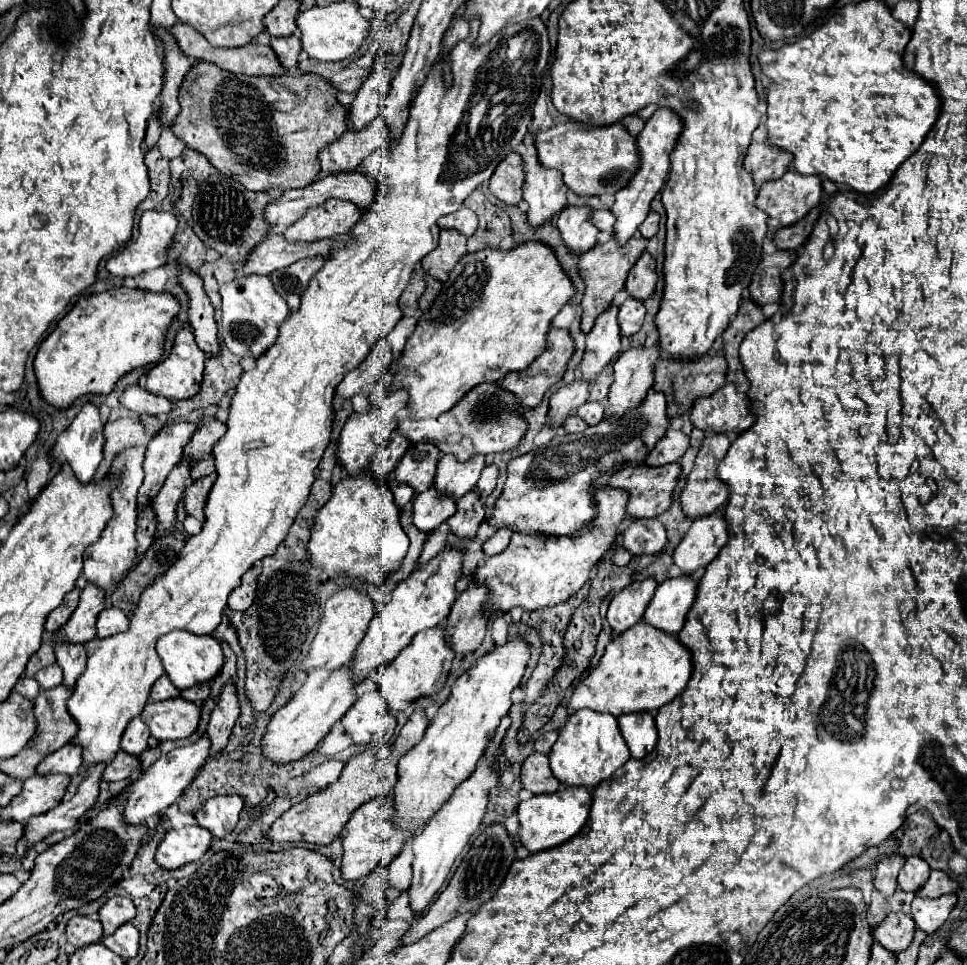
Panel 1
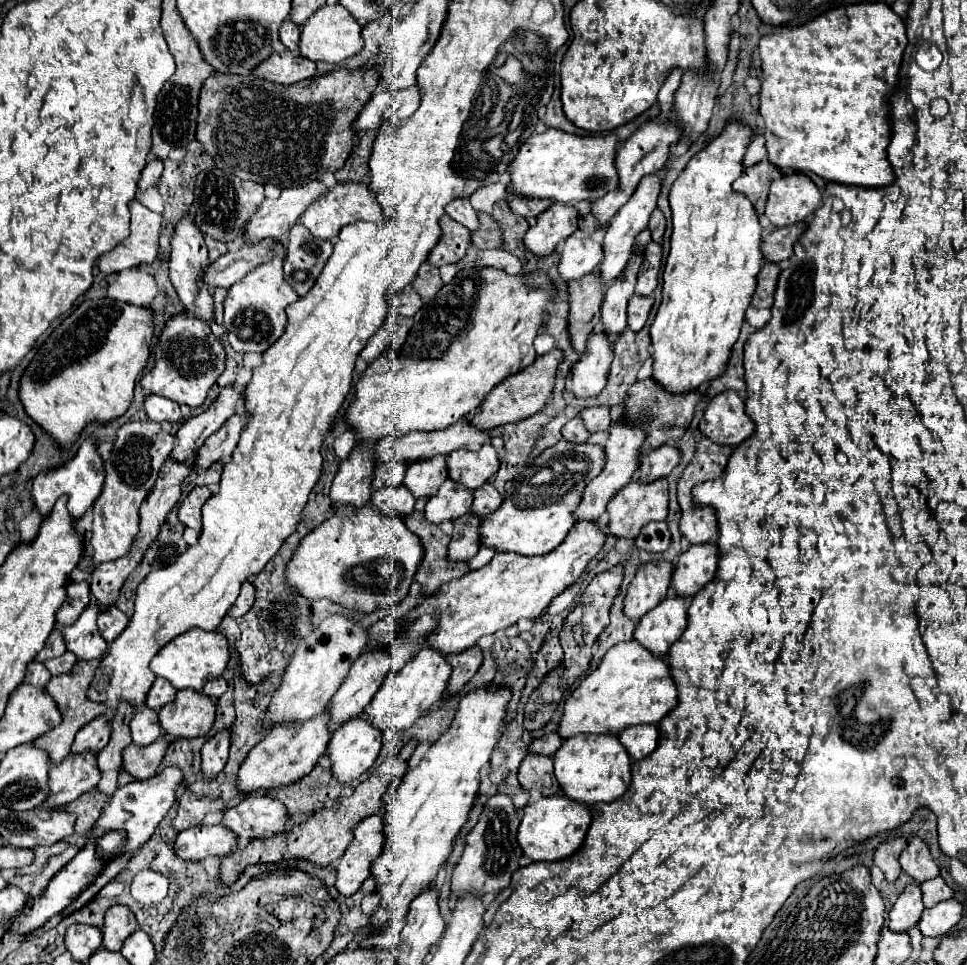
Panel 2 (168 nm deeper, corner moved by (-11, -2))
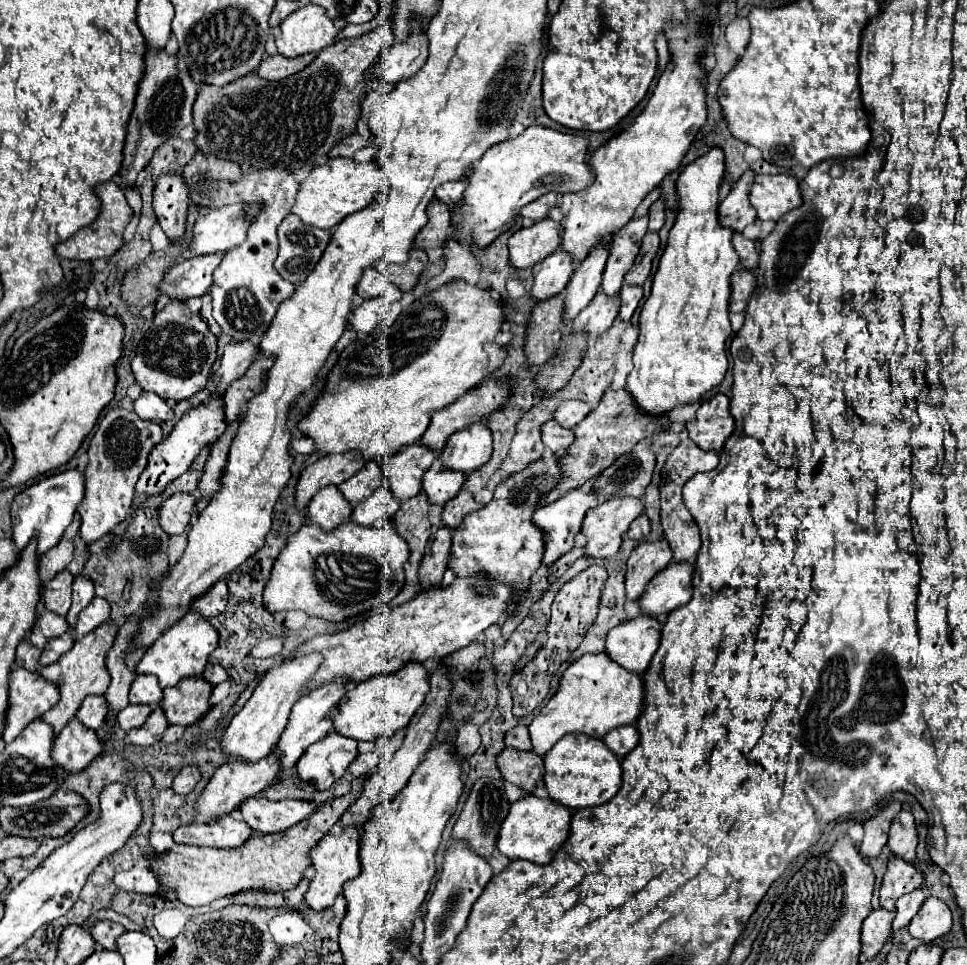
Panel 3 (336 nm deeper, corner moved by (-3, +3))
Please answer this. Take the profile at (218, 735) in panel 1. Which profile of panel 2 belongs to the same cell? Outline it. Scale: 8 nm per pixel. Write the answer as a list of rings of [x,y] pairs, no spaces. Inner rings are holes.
[[[222,729],[204,743],[200,751],[204,779],[214,779],[224,769],[228,759],[228,747],[230,747],[230,729]]]

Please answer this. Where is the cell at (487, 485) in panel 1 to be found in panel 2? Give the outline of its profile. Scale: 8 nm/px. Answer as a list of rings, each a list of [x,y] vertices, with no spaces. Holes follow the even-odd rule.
[[[484,483],[484,487],[480,487],[480,491],[474,491],[472,493],[474,501],[472,501],[472,507],[470,507],[470,513],[478,515],[478,517],[484,517],[484,515],[490,515],[492,511],[496,511],[502,503],[502,497],[500,493],[494,489],[494,485],[490,483]]]

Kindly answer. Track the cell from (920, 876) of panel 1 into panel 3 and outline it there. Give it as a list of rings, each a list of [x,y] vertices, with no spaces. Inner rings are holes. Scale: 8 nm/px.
[[[900,812],[890,828],[890,840],[888,848],[892,854],[900,856],[908,864],[916,864],[916,844],[918,844],[918,832],[914,826],[914,816],[910,812]]]

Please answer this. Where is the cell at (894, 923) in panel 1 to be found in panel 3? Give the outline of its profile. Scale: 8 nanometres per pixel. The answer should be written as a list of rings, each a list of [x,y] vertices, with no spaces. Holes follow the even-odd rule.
[[[890,856],[888,870],[884,874],[882,888],[880,888],[880,906],[884,910],[894,912],[896,910],[896,900],[900,896],[920,888],[922,882],[924,882],[924,878],[920,876],[920,872],[914,866],[910,866],[902,858]]]

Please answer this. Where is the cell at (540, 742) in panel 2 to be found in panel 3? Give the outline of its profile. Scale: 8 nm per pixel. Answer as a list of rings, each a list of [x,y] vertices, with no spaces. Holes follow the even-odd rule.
[[[516,726],[512,728],[506,736],[504,742],[508,748],[516,748],[516,750],[532,750],[532,740],[530,740],[530,732],[526,726]]]

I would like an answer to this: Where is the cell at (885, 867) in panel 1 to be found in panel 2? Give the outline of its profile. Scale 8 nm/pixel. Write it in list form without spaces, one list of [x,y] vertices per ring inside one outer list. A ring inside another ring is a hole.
[[[896,835],[894,839],[884,839],[874,851],[874,865],[884,873],[888,883],[894,883],[902,873],[898,857],[904,847],[906,847],[906,837]]]

